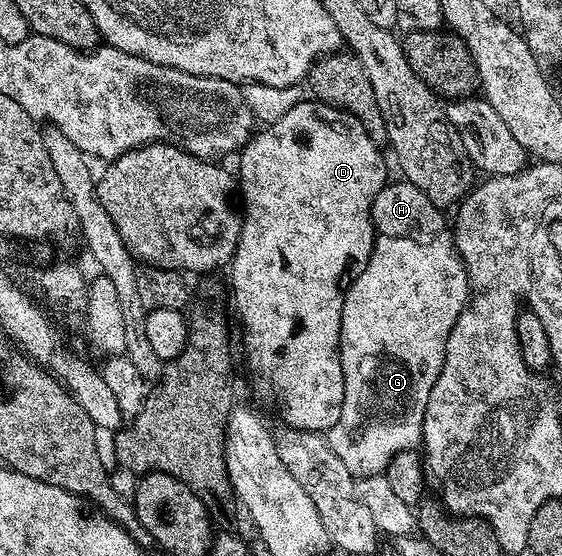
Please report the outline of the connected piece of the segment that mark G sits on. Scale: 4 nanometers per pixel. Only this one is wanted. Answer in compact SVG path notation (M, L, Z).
M376 236L365 271L351 282L343 298L339 331L339 358L344 379L341 419L325 436L329 447L356 477L383 473L397 451L414 449L423 438L423 402L443 370L445 343L453 323L471 295L467 272L450 236L414 241L408 237Z

